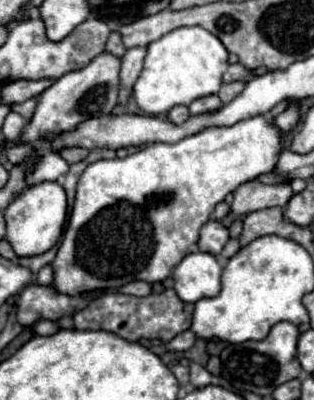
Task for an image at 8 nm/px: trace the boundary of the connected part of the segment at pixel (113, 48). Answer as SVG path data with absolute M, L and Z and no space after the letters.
M112 31L112 35L108 37L108 43L106 43L106 49L104 51L110 53L110 55L114 55L114 57L124 57L126 47L122 47L122 41L118 39L118 33L116 31Z

